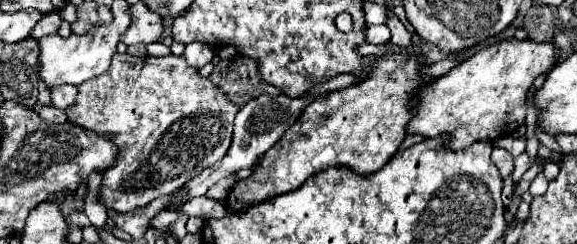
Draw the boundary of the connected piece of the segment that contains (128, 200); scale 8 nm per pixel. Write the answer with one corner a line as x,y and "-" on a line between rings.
116,53
106,73
84,81
76,89
76,105
66,109
68,121
96,133
112,135
114,145
120,149
116,165
104,171
102,185
98,189
98,199
106,209
128,213
148,205
156,197
172,195
186,181
220,161
230,149
234,117
240,107
228,101
222,87
200,77
198,69
190,67
184,57
132,57
128,53

